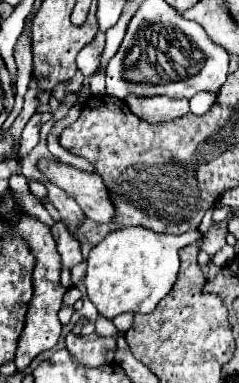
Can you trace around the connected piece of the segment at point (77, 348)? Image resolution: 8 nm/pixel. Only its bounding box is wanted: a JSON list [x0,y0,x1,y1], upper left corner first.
[66,331,118,367]

